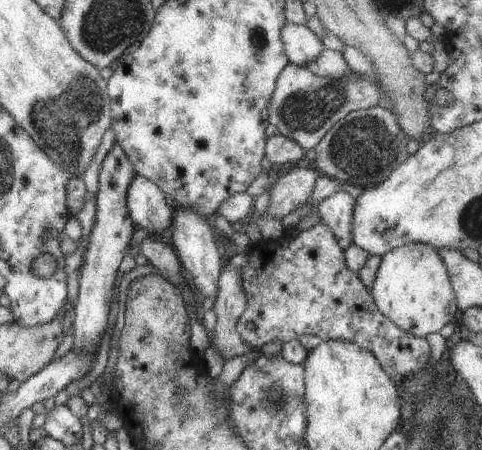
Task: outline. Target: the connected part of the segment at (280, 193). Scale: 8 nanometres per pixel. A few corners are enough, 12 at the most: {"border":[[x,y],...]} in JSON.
{"border":[[294,167],[274,180],[264,214],[282,219],[311,201],[316,167]]}

